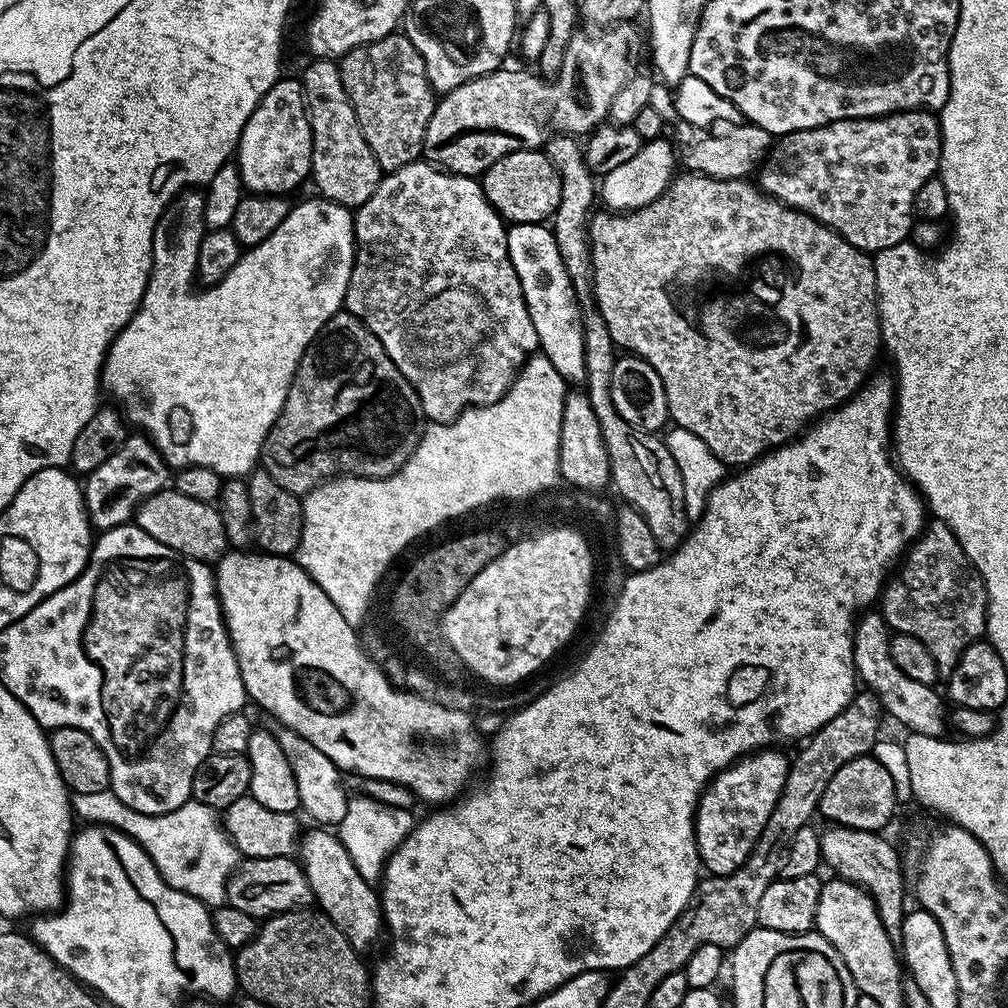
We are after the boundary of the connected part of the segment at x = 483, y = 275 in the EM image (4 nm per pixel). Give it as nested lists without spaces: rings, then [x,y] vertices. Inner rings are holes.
[[[425,160],[408,163],[396,172],[387,173],[387,175],[381,179],[378,190],[374,190],[374,194],[370,194],[370,198],[364,205],[362,205],[361,208],[355,209],[354,259],[352,261],[350,282],[344,285],[344,308],[351,314],[351,316],[357,316],[357,318],[362,321],[362,323],[364,323],[373,334],[375,334],[378,338],[378,342],[382,342],[382,346],[386,350],[386,354],[390,354],[390,358],[394,362],[394,366],[398,366],[398,370],[407,378],[410,382],[410,386],[414,386],[414,390],[418,394],[420,405],[422,406],[425,417],[434,424],[451,424],[452,421],[458,419],[470,406],[466,402],[466,398],[468,398],[468,396],[470,396],[470,398],[476,398],[476,396],[478,396],[478,398],[480,398],[480,396],[482,396],[482,398],[484,398],[484,396],[486,396],[486,398],[492,398],[492,396],[502,398],[506,395],[508,387],[512,385],[512,381],[515,380],[517,372],[520,371],[520,367],[524,365],[525,360],[527,360],[529,356],[533,355],[533,353],[537,351],[540,342],[538,334],[534,330],[534,322],[530,322],[530,310],[526,310],[526,302],[524,301],[524,295],[522,294],[520,279],[514,270],[514,266],[510,262],[510,254],[508,253],[508,233],[506,231],[505,221],[501,220],[500,215],[496,213],[496,211],[490,206],[490,202],[486,197],[484,197],[484,189],[481,181],[471,176],[455,176],[453,172],[445,172],[437,168],[435,164],[431,164]],[[486,240],[494,240],[490,254],[488,254],[488,250],[486,250]],[[446,264],[476,264],[476,266],[466,268],[464,276],[468,276],[468,280],[478,282],[478,284],[494,284],[494,314],[496,314],[496,316],[500,316],[502,320],[508,320],[508,316],[510,316],[510,322],[512,322],[512,324],[508,324],[508,326],[512,326],[512,330],[514,330],[514,334],[510,336],[510,338],[512,338],[512,342],[510,342],[510,338],[506,338],[508,342],[504,342],[504,338],[500,338],[500,334],[498,334],[498,340],[502,340],[502,342],[498,344],[498,386],[496,386],[496,394],[478,394],[478,392],[484,392],[484,390],[482,390],[482,384],[480,384],[482,380],[476,380],[476,384],[478,384],[478,386],[472,386],[472,380],[470,380],[470,382],[466,382],[466,380],[468,380],[468,374],[472,374],[472,372],[470,372],[470,368],[464,368],[464,366],[462,366],[462,370],[466,372],[466,376],[462,378],[462,380],[464,380],[464,384],[462,384],[462,386],[466,386],[466,388],[462,388],[460,392],[458,392],[458,390],[456,390],[456,392],[452,392],[452,390],[450,390],[450,384],[456,384],[456,382],[446,382],[446,380],[452,380],[452,378],[456,380],[458,376],[456,376],[456,374],[452,376],[452,372],[448,372],[448,368],[446,368],[446,370],[420,370],[420,368],[416,368],[416,366],[404,366],[404,358],[402,358],[402,354],[400,354],[400,326],[404,324],[406,312],[408,312],[410,308],[414,308],[414,306],[412,306],[412,302],[422,302],[422,298],[428,298],[428,296],[430,296],[430,288],[432,288],[432,286],[430,286],[430,282],[432,282],[432,280],[440,282],[436,288],[442,288],[442,286],[446,284],[446,280],[444,280],[444,278],[442,278],[442,280],[440,280],[440,278],[428,278],[428,276],[424,278],[424,274],[440,274],[440,270],[444,270],[444,268],[446,268]],[[454,394],[462,394],[462,398],[460,398],[460,400],[458,400],[458,398],[448,400],[448,398],[452,398]]]

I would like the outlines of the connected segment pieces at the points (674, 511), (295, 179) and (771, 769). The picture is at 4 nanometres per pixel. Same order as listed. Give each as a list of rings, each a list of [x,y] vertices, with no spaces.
[[[557,134],[544,145],[542,151],[550,158],[554,170],[558,170],[562,186],[550,227],[558,254],[562,254],[566,274],[576,291],[576,301],[580,303],[582,342],[586,350],[582,384],[594,409],[594,418],[598,418],[602,442],[606,442],[606,454],[610,458],[612,471],[610,484],[613,489],[616,487],[617,494],[624,499],[627,507],[646,518],[646,526],[650,526],[650,534],[654,534],[654,542],[658,542],[661,550],[671,550],[677,548],[690,531],[690,521],[684,509],[682,474],[678,470],[678,462],[674,462],[674,454],[670,454],[667,443],[657,433],[635,428],[626,422],[626,418],[622,418],[622,414],[618,414],[612,397],[618,349],[614,338],[610,338],[610,326],[606,326],[606,318],[602,318],[596,299],[592,296],[592,246],[588,239],[588,222],[594,215],[592,203],[598,200],[598,180],[586,162],[581,141],[577,137]]]
[[[299,79],[276,81],[267,94],[258,102],[254,114],[246,122],[240,135],[240,142],[234,153],[234,163],[240,170],[241,182],[249,193],[261,196],[283,196],[292,194],[303,180],[309,179],[312,171],[312,131],[308,113],[304,106],[304,90]]]
[[[761,750],[740,757],[730,768],[724,768],[708,781],[708,787],[700,794],[696,804],[696,853],[700,855],[700,863],[705,873],[713,876],[725,876],[742,862],[754,850],[770,814],[774,814],[774,806],[782,794],[782,786],[786,786],[786,776],[790,765],[789,757],[784,757],[780,750]]]

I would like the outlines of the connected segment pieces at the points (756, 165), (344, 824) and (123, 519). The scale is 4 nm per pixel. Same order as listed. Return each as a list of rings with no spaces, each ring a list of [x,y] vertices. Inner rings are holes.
[[[747,122],[729,127],[725,136],[714,136],[714,133],[703,132],[703,129],[692,125],[683,125],[680,128],[677,136],[674,136],[679,163],[681,160],[687,171],[719,180],[745,179],[755,173],[767,159],[774,143],[770,132]]]
[[[353,795],[338,825],[338,835],[342,846],[346,846],[346,854],[350,854],[350,862],[354,862],[354,870],[369,882],[376,882],[383,877],[389,854],[410,835],[413,827],[414,819],[406,809],[387,804],[384,800],[375,800],[372,796]]]
[[[132,435],[125,439],[121,448],[110,454],[110,458],[106,458],[106,462],[102,462],[102,466],[98,466],[98,470],[87,473],[83,481],[84,508],[88,511],[88,520],[93,529],[107,530],[129,523],[140,503],[169,487],[170,465],[156,451],[156,445],[143,435]]]

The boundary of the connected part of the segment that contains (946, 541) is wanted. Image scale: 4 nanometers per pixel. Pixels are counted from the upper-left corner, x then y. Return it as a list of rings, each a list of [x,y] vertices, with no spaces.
[[[933,519],[924,531],[912,541],[906,553],[906,559],[899,565],[895,575],[884,585],[882,604],[883,600],[884,623],[893,633],[910,634],[914,638],[918,638],[918,642],[926,645],[926,650],[930,650],[940,675],[944,678],[951,676],[953,670],[958,666],[962,654],[971,644],[977,643],[985,635],[988,627],[988,591],[984,585],[982,574],[974,567],[966,550],[962,550],[962,546],[950,530],[950,526],[946,526],[937,519]]]

